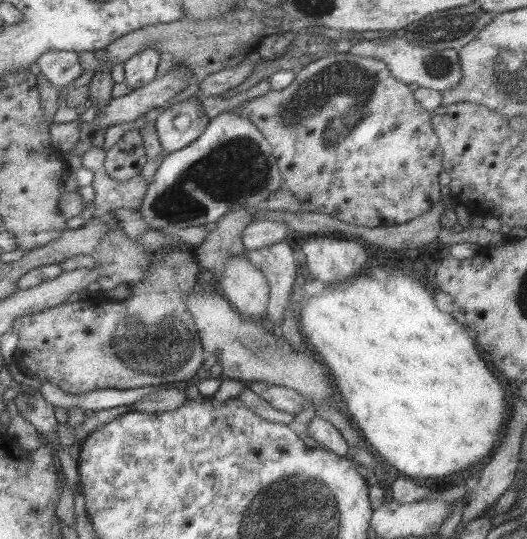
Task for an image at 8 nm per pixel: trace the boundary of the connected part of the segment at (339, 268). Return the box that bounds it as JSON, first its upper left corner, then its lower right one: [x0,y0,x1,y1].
[301,234,366,286]

